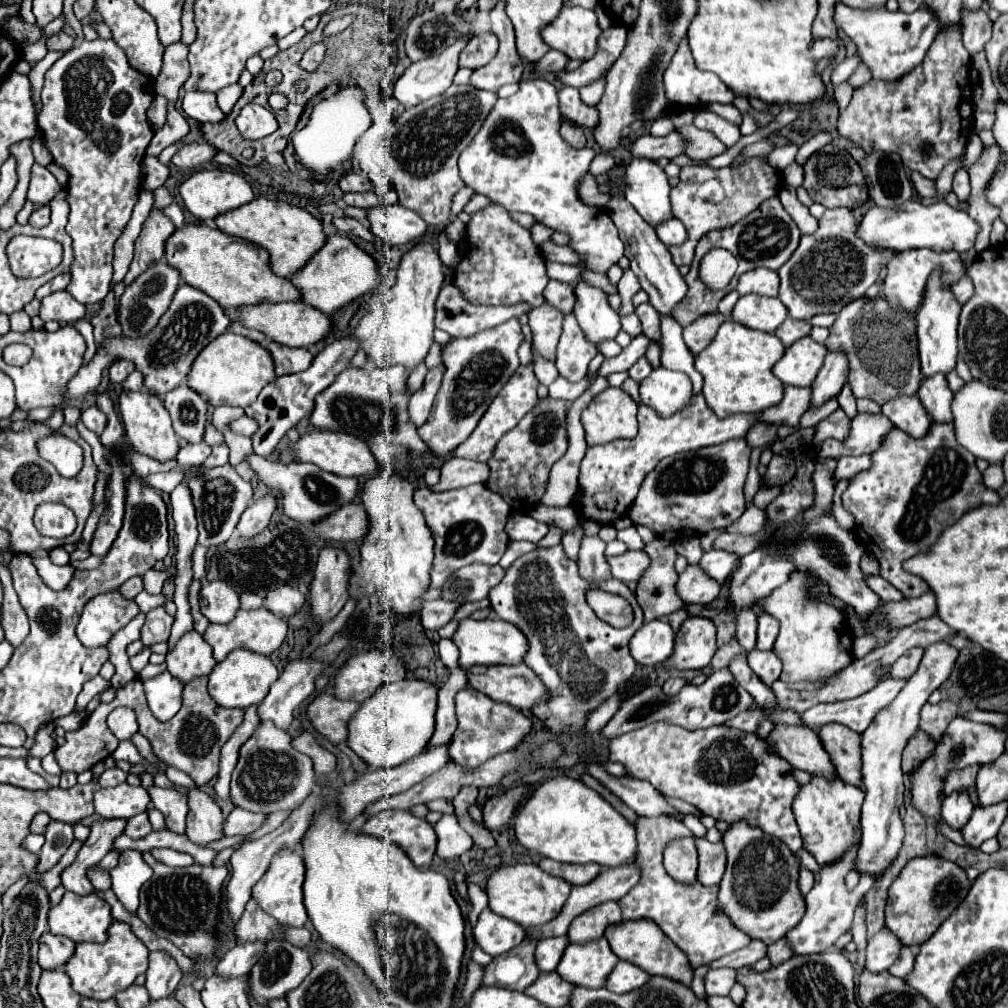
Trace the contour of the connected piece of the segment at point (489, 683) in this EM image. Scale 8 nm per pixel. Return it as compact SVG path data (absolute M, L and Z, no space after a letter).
M526 664L512 666L470 666L466 670L468 686L486 694L494 702L506 702L528 712L534 702L546 698L538 676Z

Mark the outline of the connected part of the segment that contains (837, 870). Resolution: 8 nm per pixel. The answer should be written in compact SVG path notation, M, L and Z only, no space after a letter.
M854 842L854 846L850 846L850 850L846 850L846 854L842 858L838 858L832 864L822 866L818 872L814 872L814 888L810 890L810 894L806 896L806 914L804 918L798 922L798 926L794 930L790 930L790 934L786 934L788 942L792 944L796 954L812 954L812 952L824 952L826 948L832 946L832 942L850 930L852 926L852 916L854 916L854 908L859 900L873 886L874 879L863 874L860 882L855 890L846 890L844 886L844 876L856 868L854 860L858 854L858 844Z

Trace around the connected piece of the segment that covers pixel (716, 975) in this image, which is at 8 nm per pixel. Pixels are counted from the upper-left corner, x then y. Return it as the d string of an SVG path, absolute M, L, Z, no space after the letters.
M730 968L708 970L708 974L704 978L706 994L708 996L726 996L730 992L730 988L736 984L734 974L736 974L736 970L730 970Z

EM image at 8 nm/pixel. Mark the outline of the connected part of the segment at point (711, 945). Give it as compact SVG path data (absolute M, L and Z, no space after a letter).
M670 814L658 818L638 816L634 828L638 834L638 852L634 862L640 870L640 882L624 898L618 900L624 920L638 920L638 918L654 920L660 926L660 930L688 956L692 968L698 968L710 960L720 958L722 954L730 954L748 946L750 936L742 934L736 926L730 926L730 920L714 910L718 886L706 888L700 882L694 882L690 886L678 886L664 870L662 864L664 848L674 838L684 838L694 834L678 818Z

